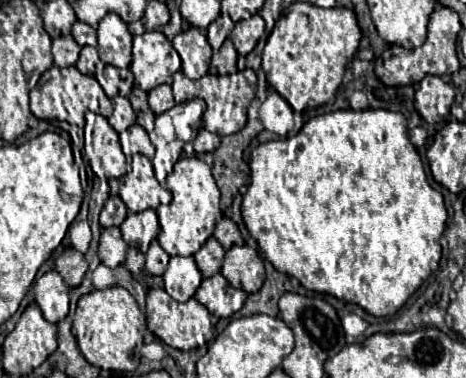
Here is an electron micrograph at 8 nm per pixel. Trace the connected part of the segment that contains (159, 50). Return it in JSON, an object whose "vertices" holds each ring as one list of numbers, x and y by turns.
{"vertices":[[153,30,135,36,131,72,141,90,149,92,159,84,171,84,177,70,181,70,181,58,163,32]]}

